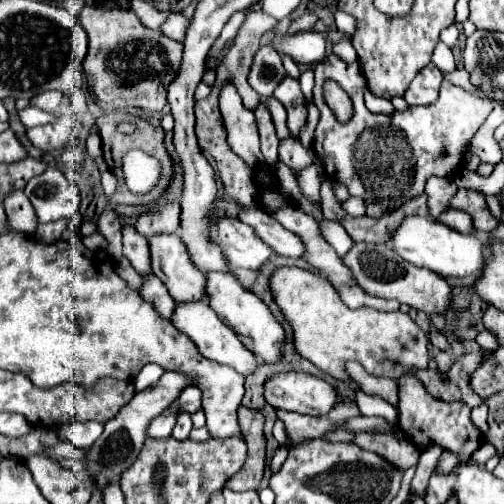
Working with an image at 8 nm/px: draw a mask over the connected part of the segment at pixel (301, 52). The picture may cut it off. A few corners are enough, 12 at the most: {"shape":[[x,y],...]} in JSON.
{"shape":[[322,33],[276,35],[270,45],[296,63],[314,65],[326,57]]}

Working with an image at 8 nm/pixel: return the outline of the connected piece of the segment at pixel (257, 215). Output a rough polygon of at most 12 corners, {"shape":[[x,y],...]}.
{"shape":[[250,205],[240,221],[290,259],[304,257],[304,241],[260,207]]}

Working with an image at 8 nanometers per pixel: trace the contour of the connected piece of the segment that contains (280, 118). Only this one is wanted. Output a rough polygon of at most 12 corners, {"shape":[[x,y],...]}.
{"shape":[[274,97],[268,99],[278,137],[290,137],[286,127],[286,109]]}

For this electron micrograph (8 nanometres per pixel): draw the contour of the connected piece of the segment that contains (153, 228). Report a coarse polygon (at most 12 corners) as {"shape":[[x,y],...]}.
{"shape":[[180,205],[152,207],[134,229],[146,239],[176,233]]}

